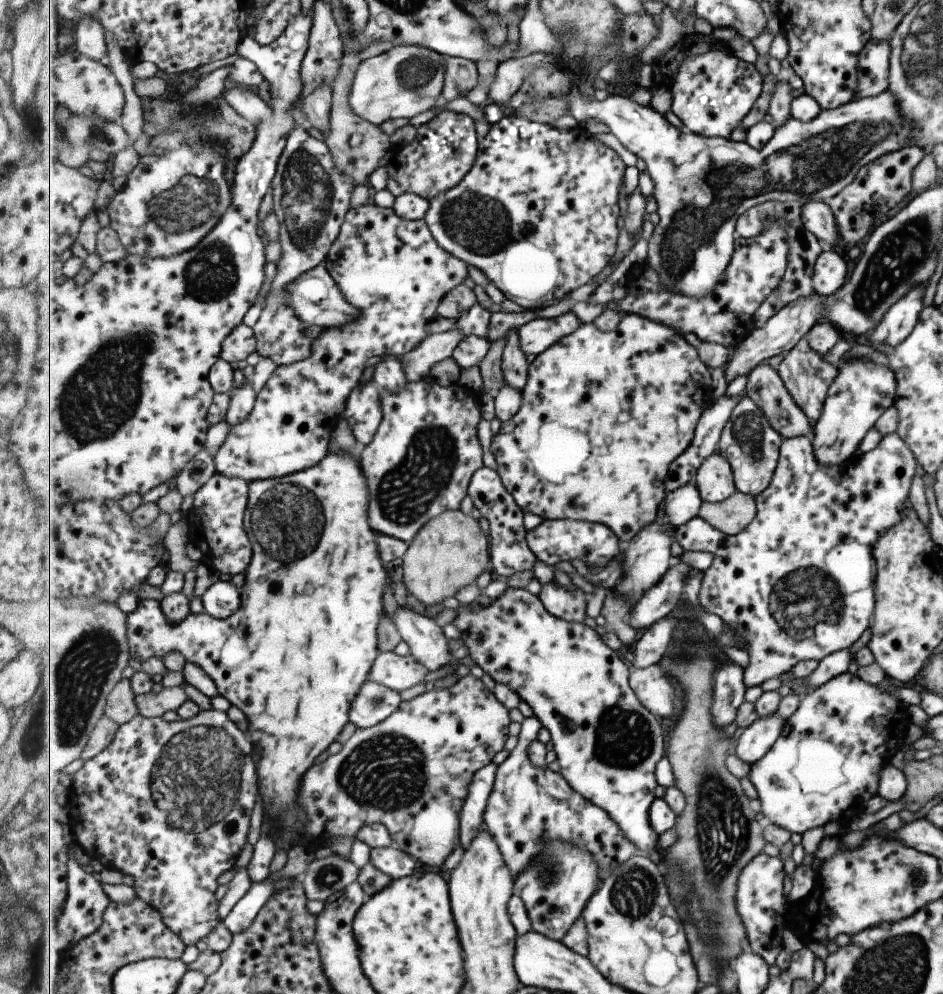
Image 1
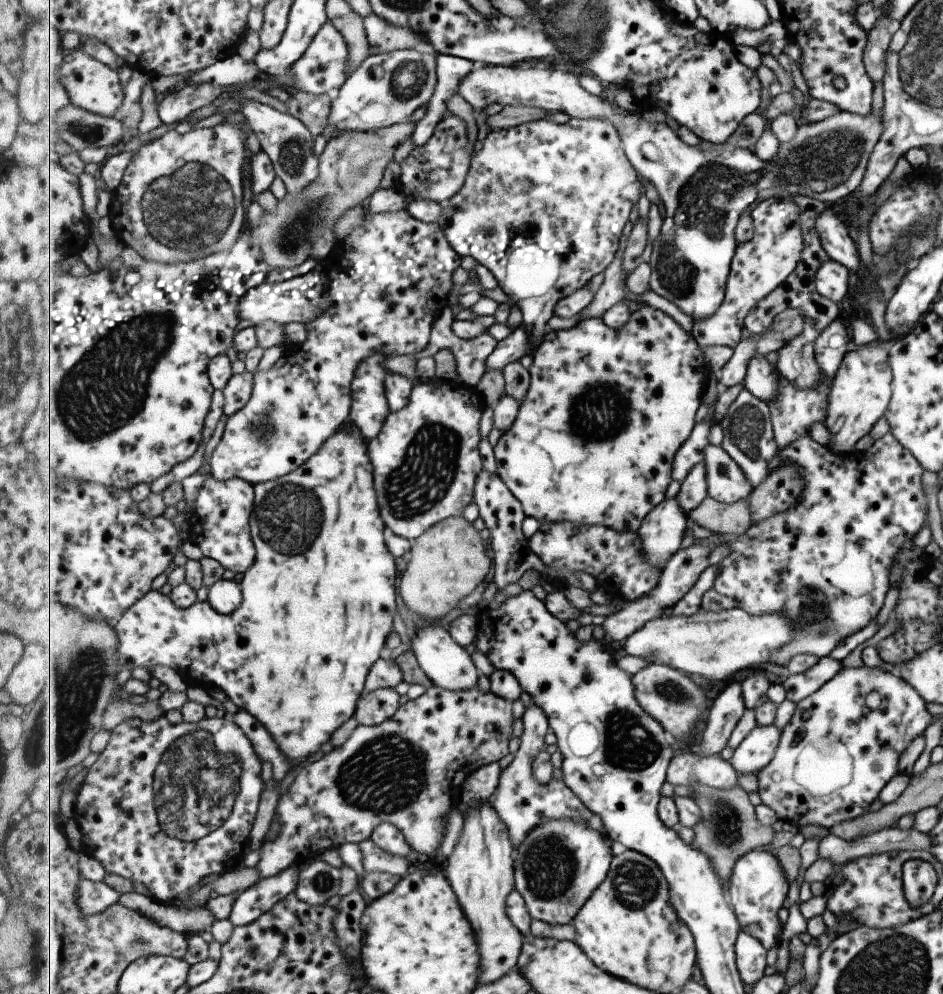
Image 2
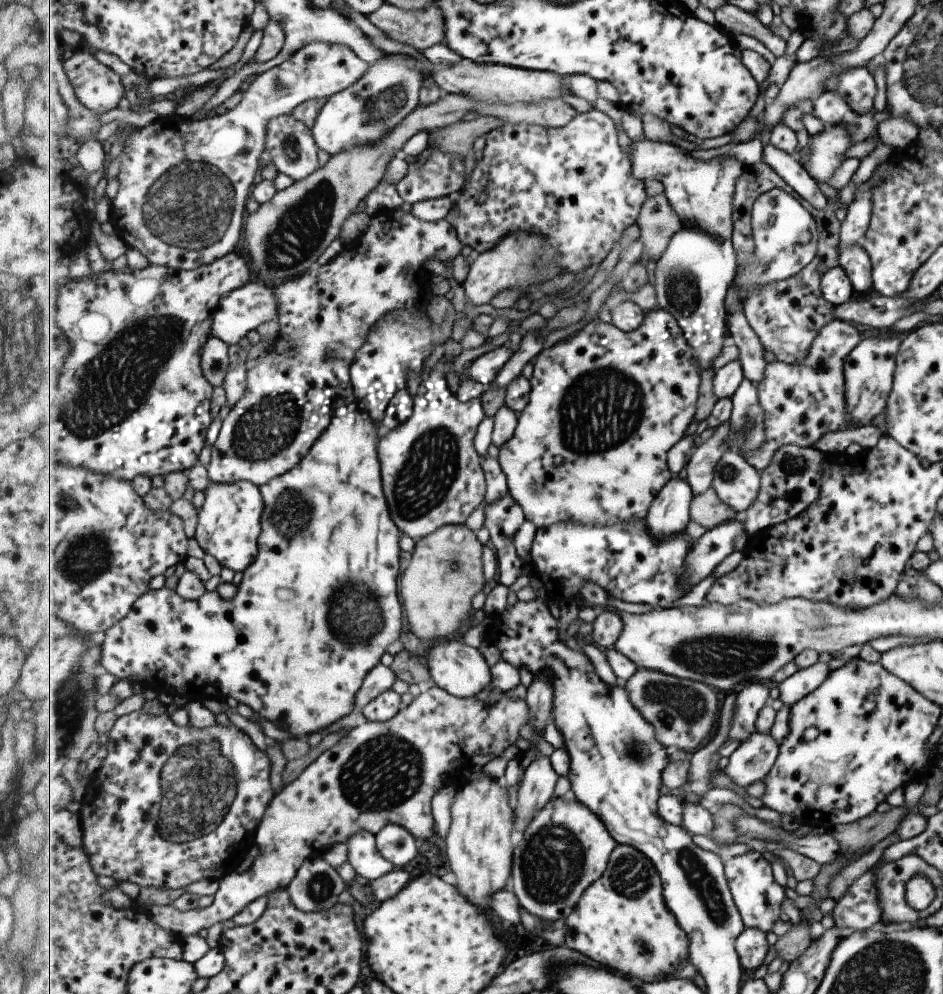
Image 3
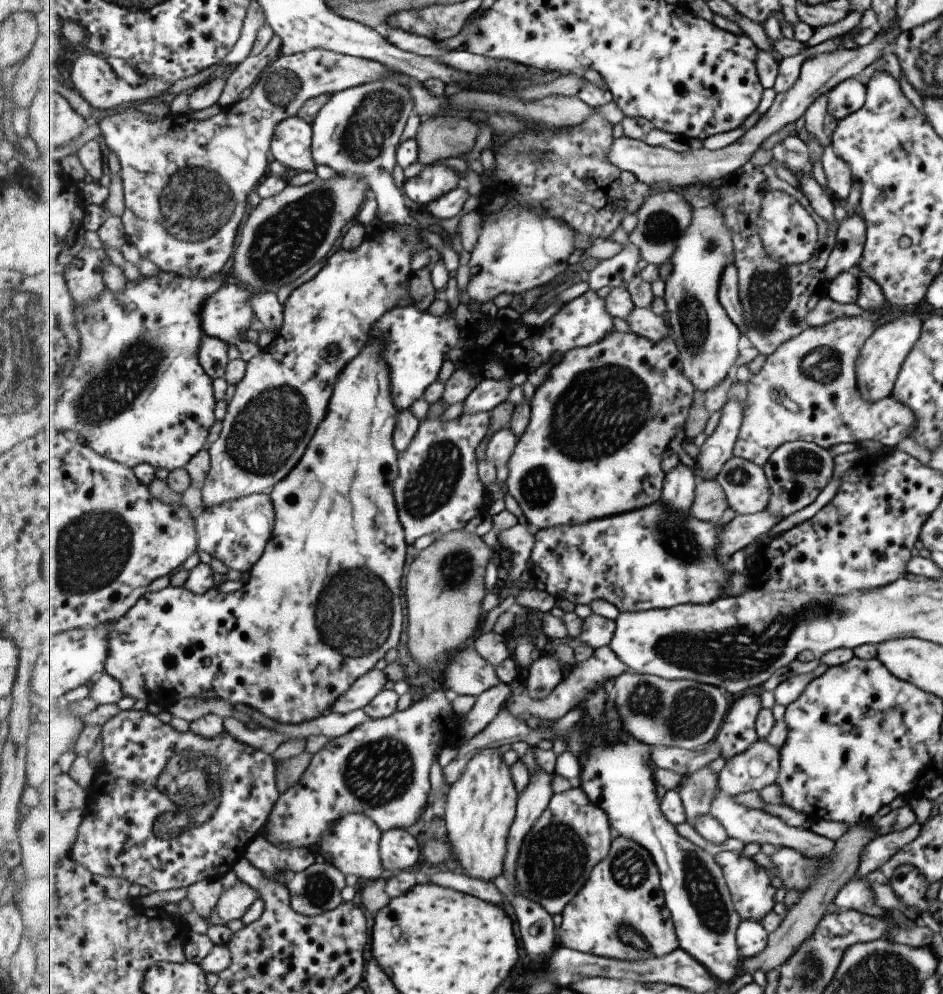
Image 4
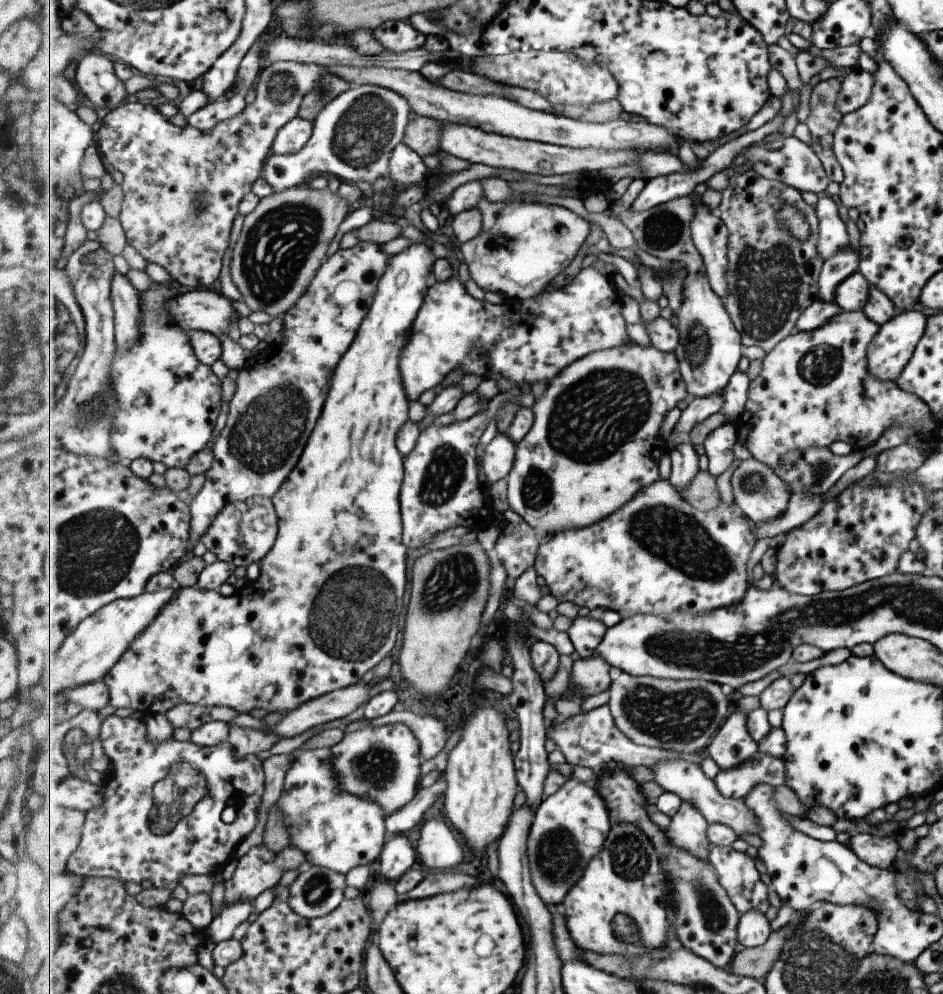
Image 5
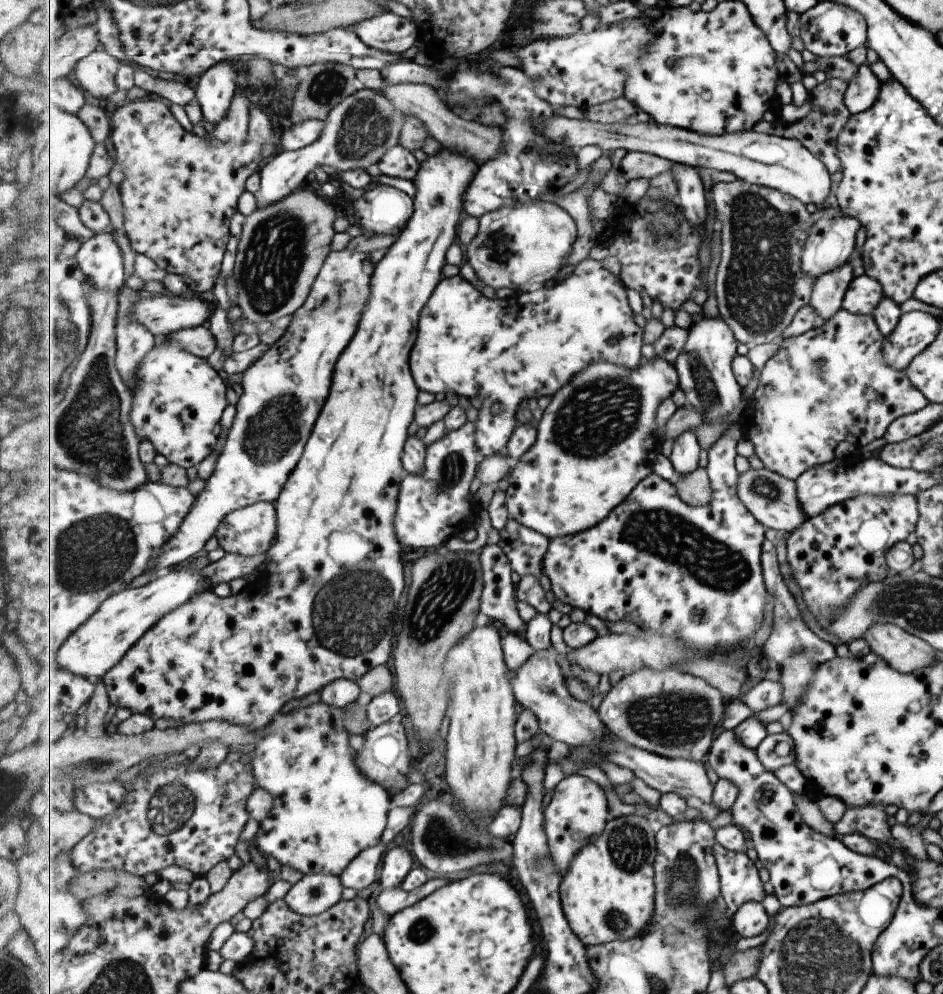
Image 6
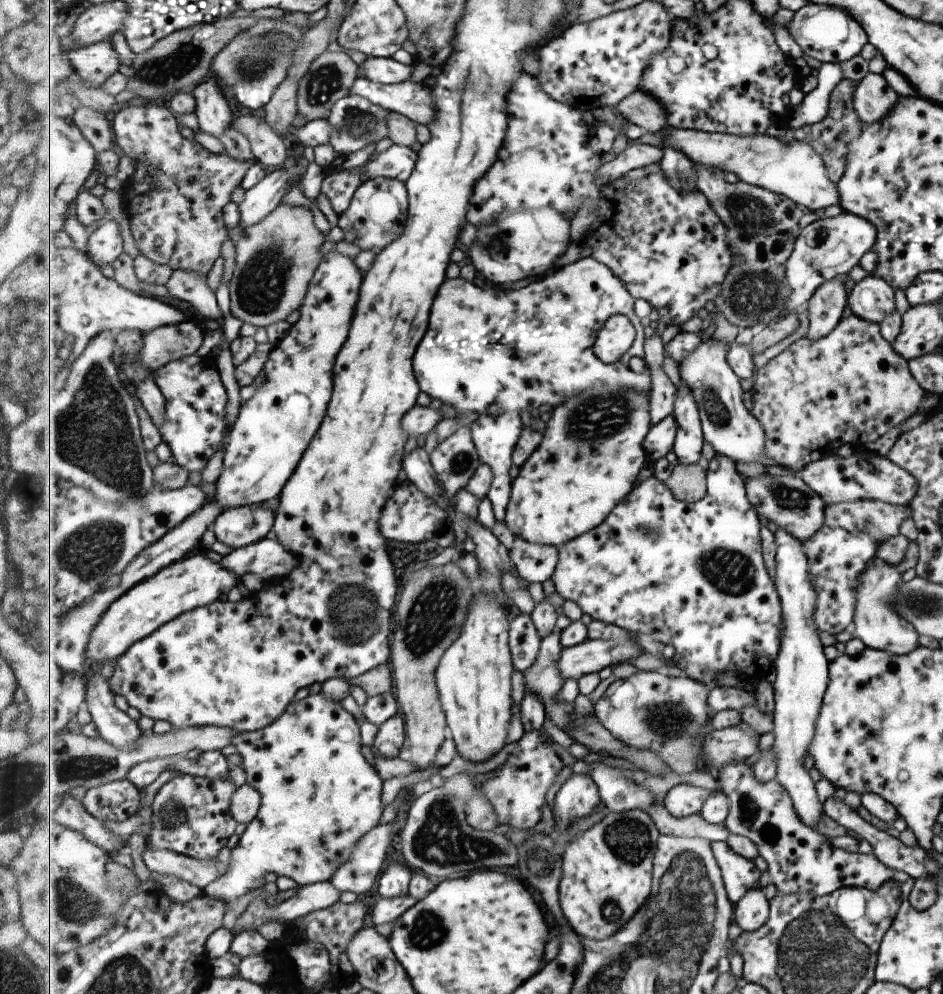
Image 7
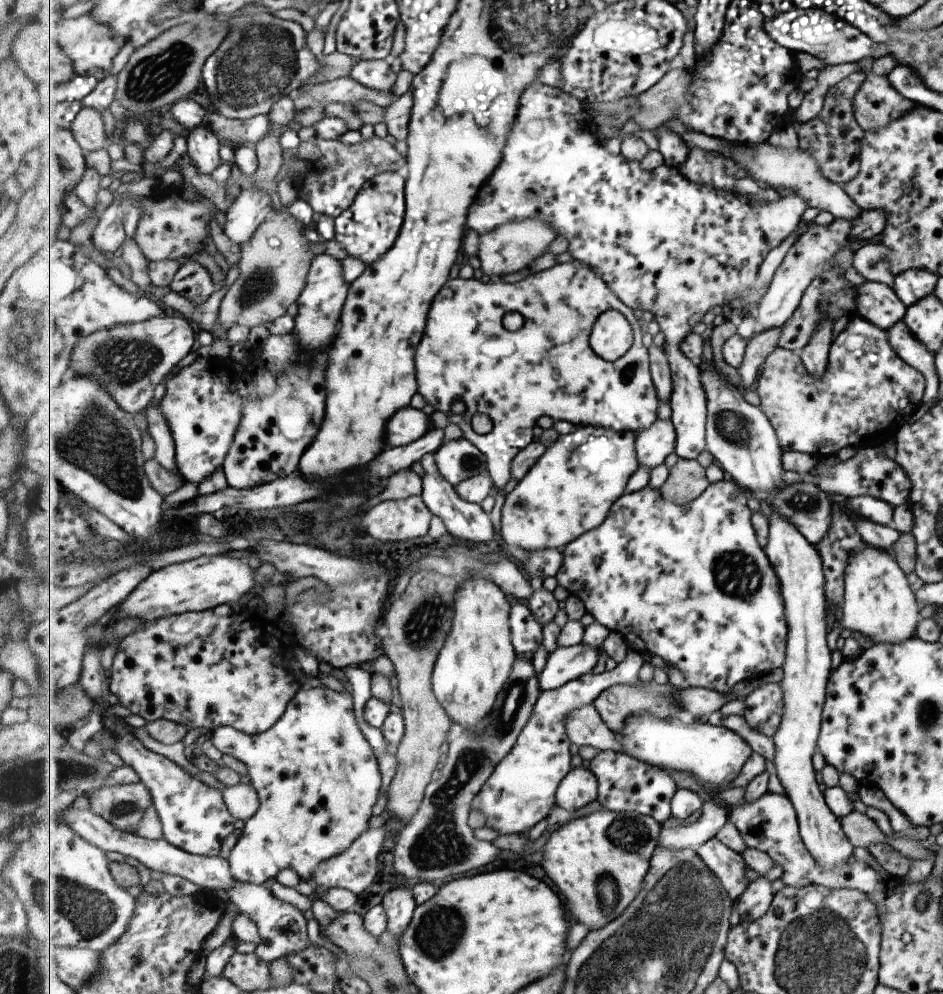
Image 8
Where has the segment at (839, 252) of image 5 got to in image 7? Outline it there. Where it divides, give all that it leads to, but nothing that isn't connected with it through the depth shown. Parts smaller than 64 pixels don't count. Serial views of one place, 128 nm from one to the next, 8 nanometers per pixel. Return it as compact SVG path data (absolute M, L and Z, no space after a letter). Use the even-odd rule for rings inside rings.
M837 278L823 281L812 293L805 306L808 318L809 344L825 338L839 322L846 307L846 295L843 283Z

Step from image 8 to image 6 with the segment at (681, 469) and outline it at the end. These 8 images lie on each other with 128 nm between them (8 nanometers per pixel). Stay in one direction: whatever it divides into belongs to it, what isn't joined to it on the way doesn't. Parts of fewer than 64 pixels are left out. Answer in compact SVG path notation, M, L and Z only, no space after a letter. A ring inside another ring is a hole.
M706 467L697 468L693 474L680 476L676 485L680 496L689 506L707 506L715 498L715 488Z

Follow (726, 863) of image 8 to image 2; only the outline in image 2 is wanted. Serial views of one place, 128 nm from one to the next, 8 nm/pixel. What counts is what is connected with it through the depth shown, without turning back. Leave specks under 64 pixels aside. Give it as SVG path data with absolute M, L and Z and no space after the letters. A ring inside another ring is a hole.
M757 849L744 855L735 864L733 875L730 877L729 900L742 926L742 931L761 940L767 951L778 945L780 940L783 927L780 911L788 898L789 884L787 874L776 856Z

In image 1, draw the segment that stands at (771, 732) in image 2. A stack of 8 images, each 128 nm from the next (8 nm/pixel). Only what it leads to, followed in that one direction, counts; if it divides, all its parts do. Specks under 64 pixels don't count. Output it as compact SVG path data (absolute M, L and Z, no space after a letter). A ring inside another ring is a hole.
M778 714L760 717L747 728L735 743L736 756L755 765L763 759L781 738L785 720Z

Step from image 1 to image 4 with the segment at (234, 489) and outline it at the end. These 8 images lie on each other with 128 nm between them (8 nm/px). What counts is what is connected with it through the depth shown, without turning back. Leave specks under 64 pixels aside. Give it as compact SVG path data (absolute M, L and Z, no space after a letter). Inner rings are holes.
M250 494L205 510L196 519L198 548L240 573L250 571L270 546L275 526L275 505L268 494Z

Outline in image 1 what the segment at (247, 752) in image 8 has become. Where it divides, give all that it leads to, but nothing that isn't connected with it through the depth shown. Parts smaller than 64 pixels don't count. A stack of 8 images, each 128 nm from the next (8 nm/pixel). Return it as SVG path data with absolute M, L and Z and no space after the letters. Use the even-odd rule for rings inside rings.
M397 844L391 847L373 847L371 850L370 864L394 880L416 874L415 862L416 859L397 848Z

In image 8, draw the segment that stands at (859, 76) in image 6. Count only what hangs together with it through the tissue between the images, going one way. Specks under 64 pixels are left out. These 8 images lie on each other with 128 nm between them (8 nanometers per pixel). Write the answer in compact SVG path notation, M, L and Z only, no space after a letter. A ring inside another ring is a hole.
M870 72L854 94L852 113L855 122L865 133L885 128L891 122L891 116L905 112L911 108L911 104L914 102L903 98L889 84L887 77Z

